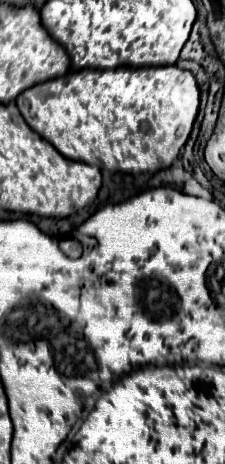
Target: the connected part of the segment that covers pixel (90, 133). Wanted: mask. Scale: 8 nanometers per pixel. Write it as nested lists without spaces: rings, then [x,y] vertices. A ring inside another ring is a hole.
[[[120,66],[114,70],[70,70],[64,76],[46,80],[24,90],[16,98],[24,120],[32,130],[44,136],[58,152],[70,160],[88,162],[110,172],[156,172],[168,168],[186,144],[198,114],[200,88],[190,70],[172,66]]]

